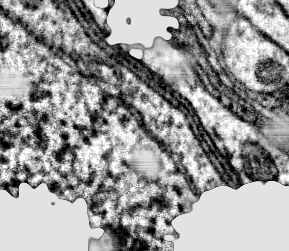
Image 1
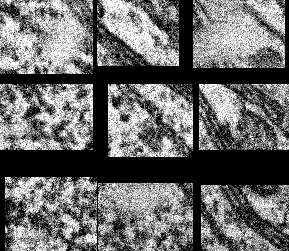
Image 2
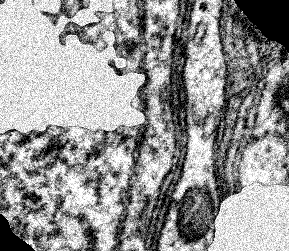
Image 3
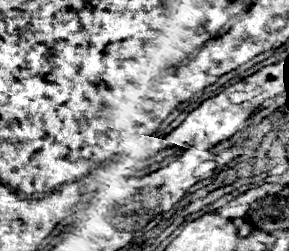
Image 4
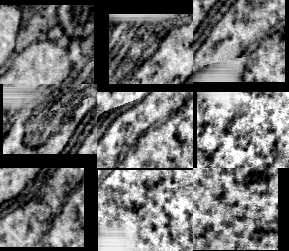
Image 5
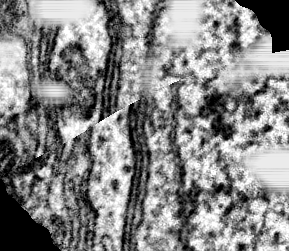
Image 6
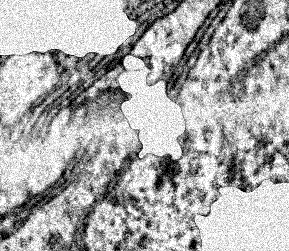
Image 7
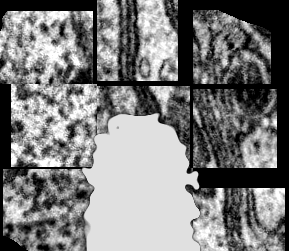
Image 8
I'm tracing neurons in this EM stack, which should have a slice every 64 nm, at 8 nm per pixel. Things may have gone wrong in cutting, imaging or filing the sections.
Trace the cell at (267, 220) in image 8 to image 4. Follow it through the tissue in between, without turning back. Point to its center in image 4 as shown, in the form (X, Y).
(203, 244)

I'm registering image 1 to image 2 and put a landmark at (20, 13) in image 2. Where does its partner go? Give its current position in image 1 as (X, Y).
(24, 23)

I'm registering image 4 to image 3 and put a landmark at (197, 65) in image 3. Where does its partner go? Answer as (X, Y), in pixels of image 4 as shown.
(217, 111)

